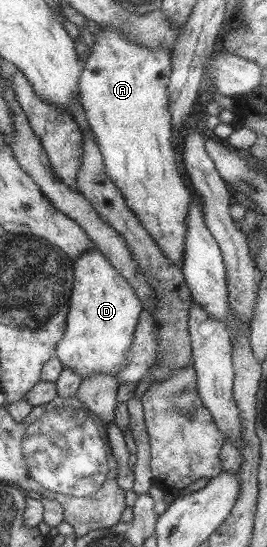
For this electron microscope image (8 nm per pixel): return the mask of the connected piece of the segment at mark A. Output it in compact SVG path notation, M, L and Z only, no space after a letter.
M103 25L94 38L93 45L90 48L89 55L83 65L82 76L79 80L79 94L81 94L80 103L83 111L85 111L85 119L89 124L91 133L95 135L95 141L98 142L99 150L102 158L105 160L106 174L117 184L117 187L125 196L126 205L134 211L135 218L142 223L150 237L158 245L162 254L167 257L173 265L182 266L183 256L186 252L186 236L187 236L187 216L190 214L191 194L185 188L183 180L179 178L179 168L177 168L177 160L173 154L173 146L171 146L171 119L169 110L170 96L168 95L168 86L170 86L170 76L173 72L171 67L171 54L167 53L165 47L144 47L135 45L135 43L127 41L125 37L119 33L119 30L111 25Z

